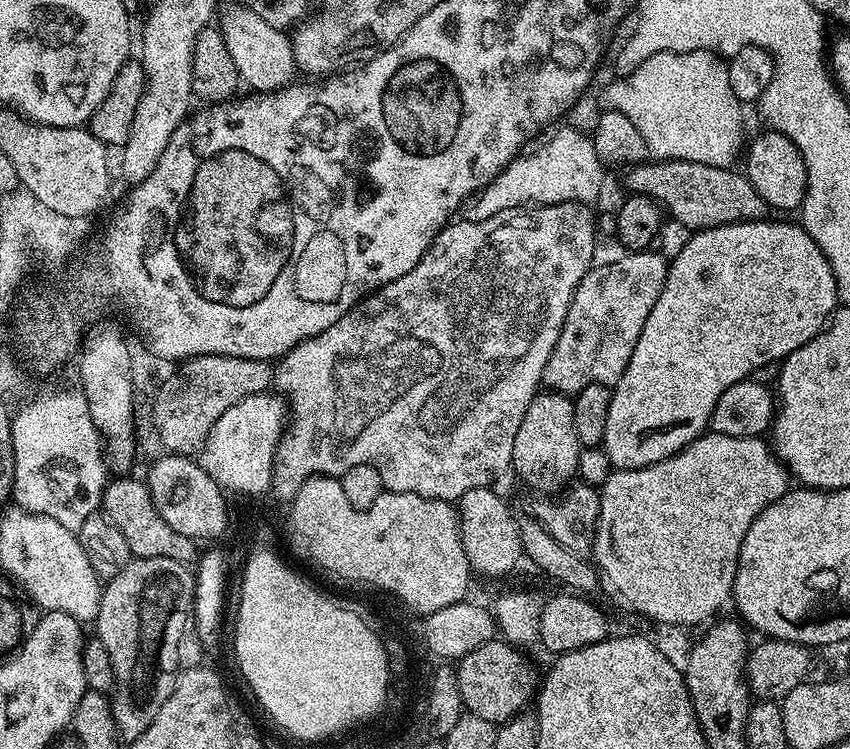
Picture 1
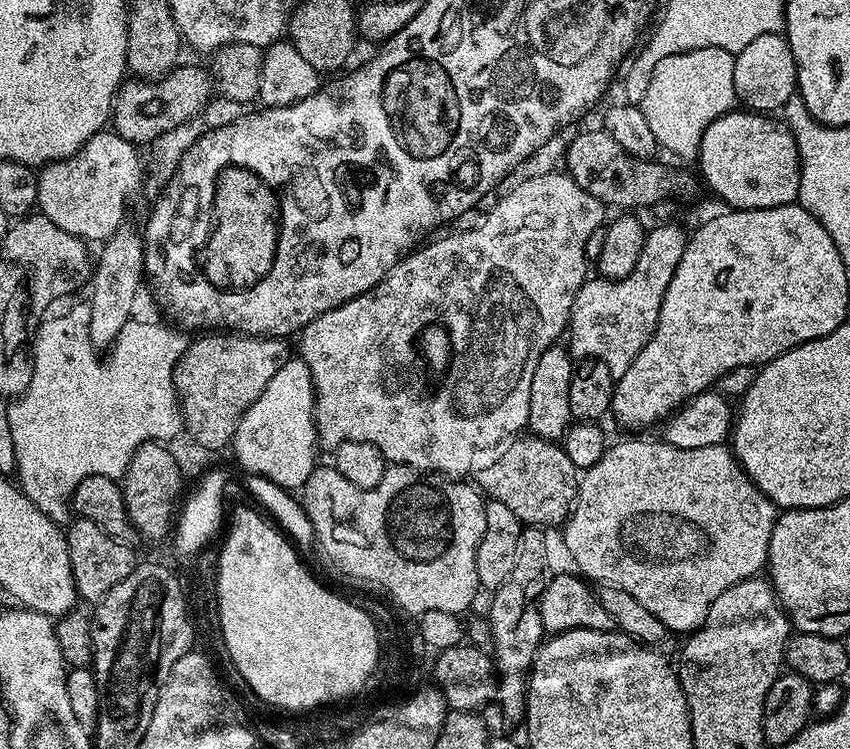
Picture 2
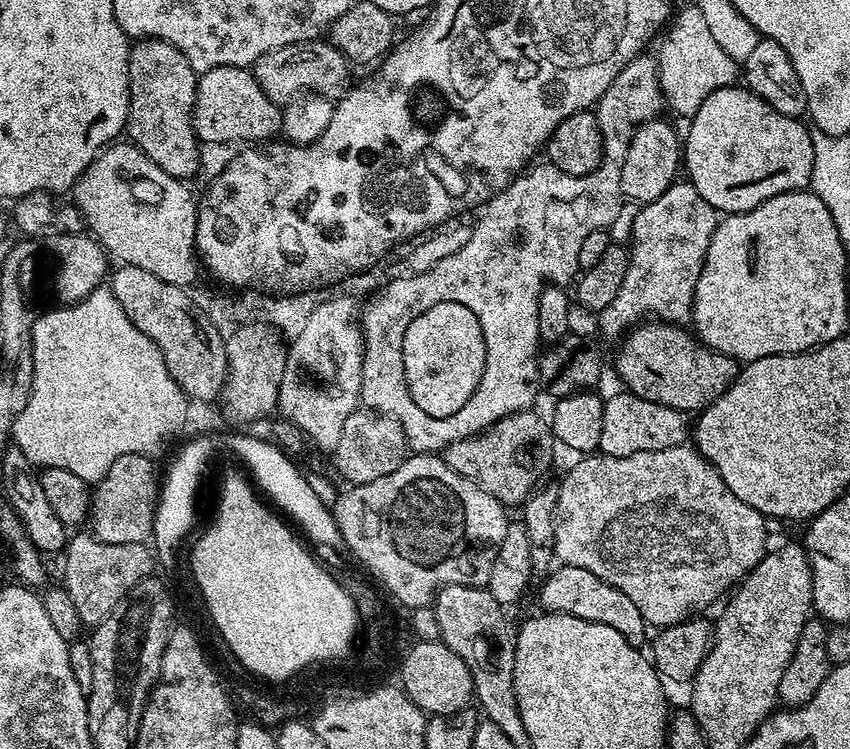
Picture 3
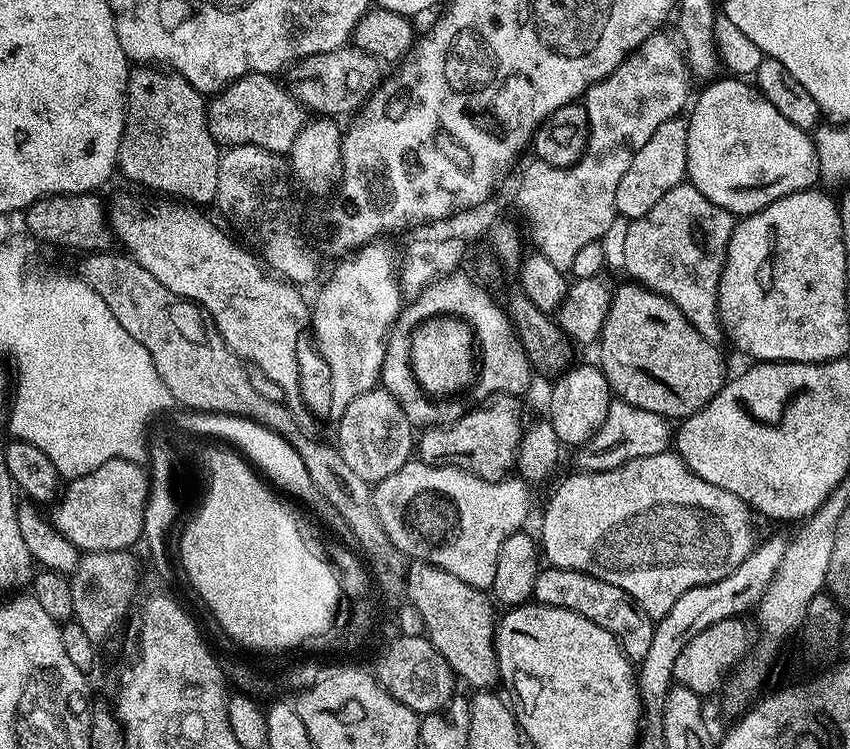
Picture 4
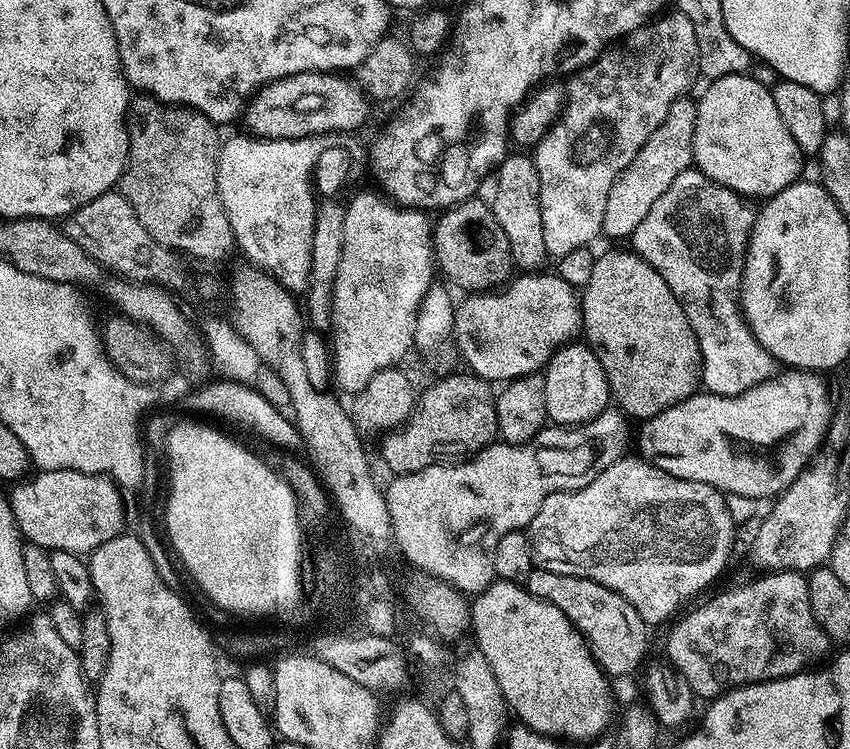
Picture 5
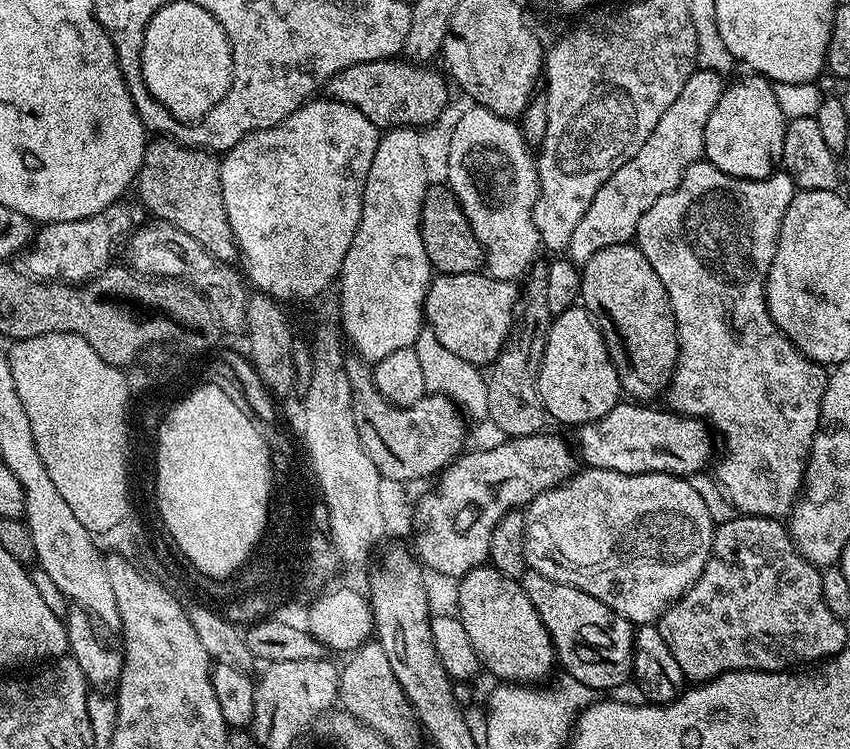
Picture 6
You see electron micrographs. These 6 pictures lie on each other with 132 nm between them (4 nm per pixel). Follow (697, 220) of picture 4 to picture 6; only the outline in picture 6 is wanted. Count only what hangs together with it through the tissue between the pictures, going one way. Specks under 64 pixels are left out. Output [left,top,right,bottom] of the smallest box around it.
[634,158,829,518]

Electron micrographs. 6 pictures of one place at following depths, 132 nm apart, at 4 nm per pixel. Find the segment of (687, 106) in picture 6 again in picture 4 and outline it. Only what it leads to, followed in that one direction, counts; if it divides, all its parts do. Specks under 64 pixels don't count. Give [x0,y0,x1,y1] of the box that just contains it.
[614,115,688,222]

